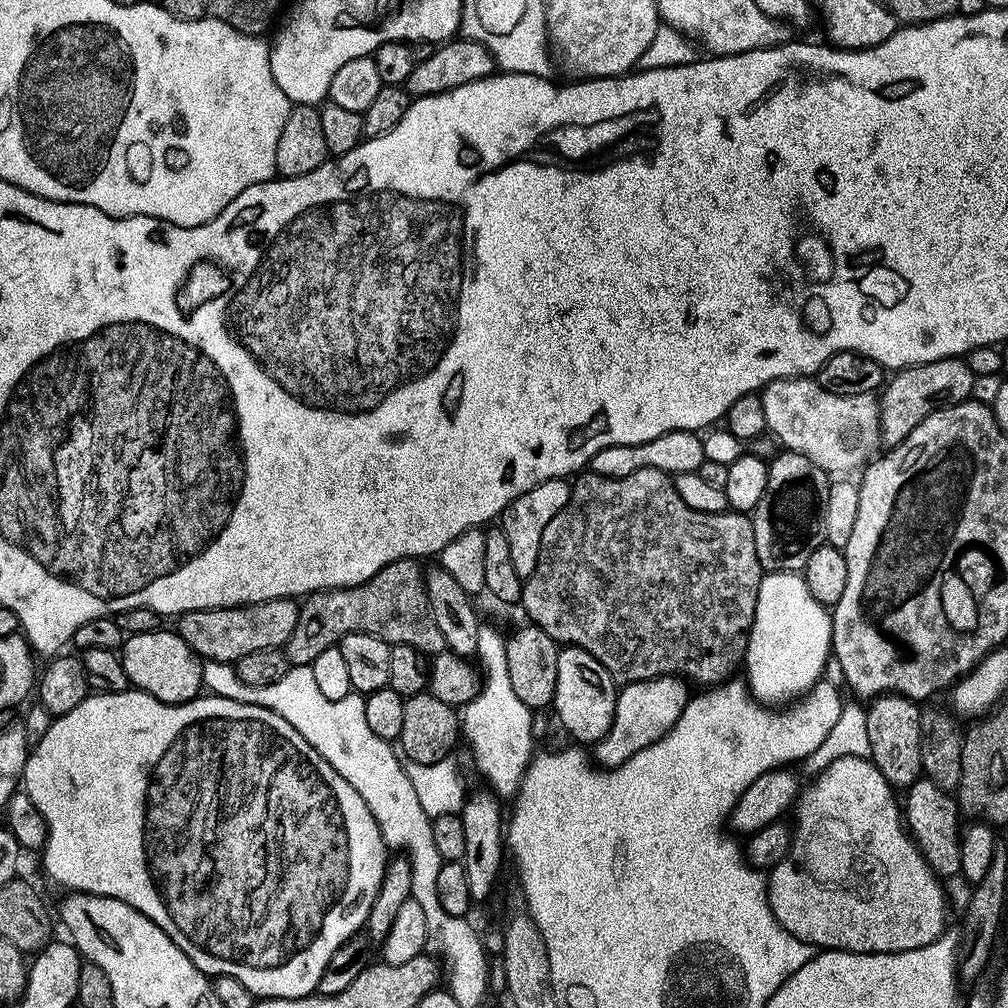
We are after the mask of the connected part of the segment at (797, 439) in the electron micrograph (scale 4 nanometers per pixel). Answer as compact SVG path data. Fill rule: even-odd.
M789 378L787 380L771 380L764 389L759 393L762 407L766 409L766 422L768 423L768 432L776 435L778 439L784 443L783 447L790 452L797 452L806 458L810 458L810 462L814 462L818 467L823 468L829 474L852 474L857 470L863 469L881 451L882 441L880 439L880 405L877 397L873 394L850 394L843 396L842 394L830 394L826 389L812 378Z

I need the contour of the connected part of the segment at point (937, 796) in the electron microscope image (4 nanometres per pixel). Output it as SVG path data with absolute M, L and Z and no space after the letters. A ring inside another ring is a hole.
M927 778L921 779L918 784L920 793L903 801L902 808L906 813L906 827L920 849L920 854L932 867L933 872L941 878L960 876L960 837L962 835L961 813L958 811L957 801L953 793L940 789L937 784Z

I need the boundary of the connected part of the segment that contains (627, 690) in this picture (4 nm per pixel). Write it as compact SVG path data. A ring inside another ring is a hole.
M655 676L653 680L639 680L633 684L625 684L617 691L616 709L612 725L607 734L594 745L596 756L605 769L616 768L624 764L634 754L646 750L654 742L658 742L678 722L682 710L690 699L689 685L675 676Z

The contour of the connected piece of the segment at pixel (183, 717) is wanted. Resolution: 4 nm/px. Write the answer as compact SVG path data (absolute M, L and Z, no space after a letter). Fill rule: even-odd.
M139 690L88 694L82 703L74 706L69 713L55 717L46 736L29 751L22 777L22 788L27 792L30 802L38 810L38 814L42 814L44 824L48 827L48 839L44 842L42 855L44 855L44 872L54 883L68 888L64 890L69 893L93 892L96 896L112 896L116 900L126 902L132 908L137 908L143 916L153 920L188 955L190 962L194 962L197 970L209 978L214 976L238 978L238 982L242 982L242 986L246 986L246 990L250 990L253 997L256 998L270 996L274 998L302 998L313 995L322 978L322 970L326 970L330 958L334 958L334 950L338 950L351 936L357 935L367 925L370 908L374 906L374 900L378 898L384 871L388 869L389 849L386 847L384 839L380 837L380 827L374 814L370 812L370 806L366 806L366 802L362 802L362 794L358 794L358 790L354 790L354 786L350 786L350 782L346 782L346 778L342 778L342 774L338 774L334 770L334 766L330 766L330 762L326 762L326 758L322 758L322 754L318 754L318 750L314 750L314 746L310 746L310 742L306 742L306 738L302 738L302 734L298 734L298 730L294 730L294 726L290 726L290 722L286 722L286 718L282 718L269 708L263 708L257 704L243 704L225 696L201 694L195 700L187 700L184 704L164 704L160 700L155 700L150 693Z

